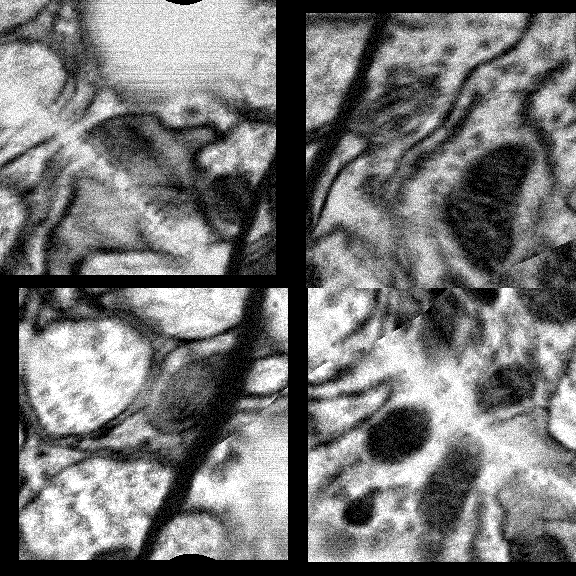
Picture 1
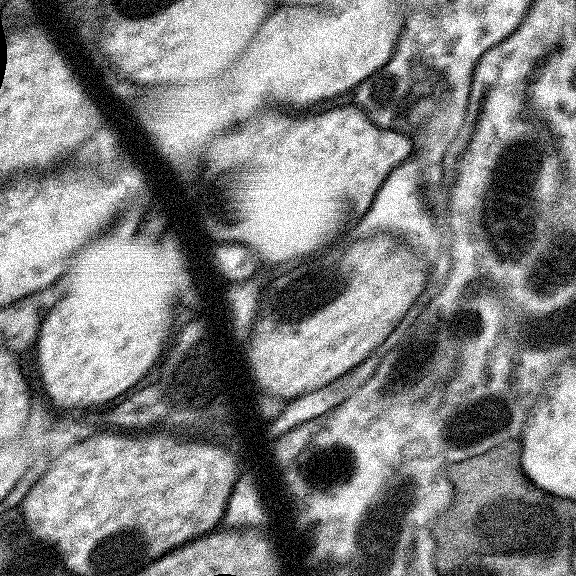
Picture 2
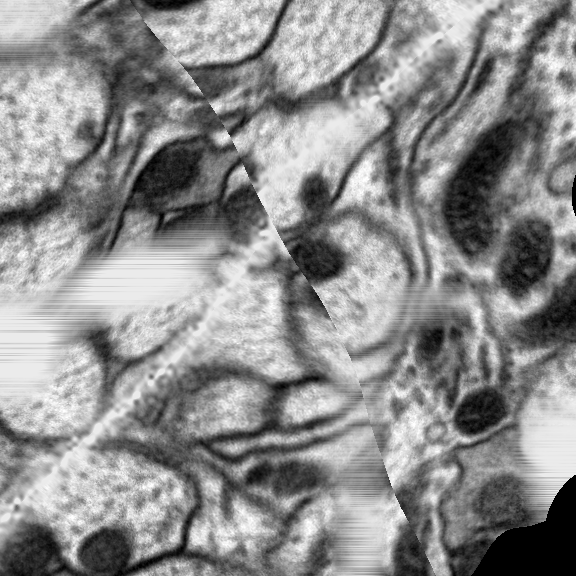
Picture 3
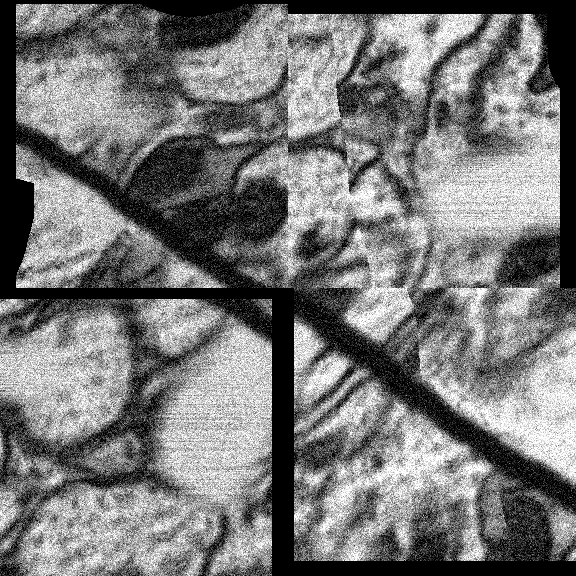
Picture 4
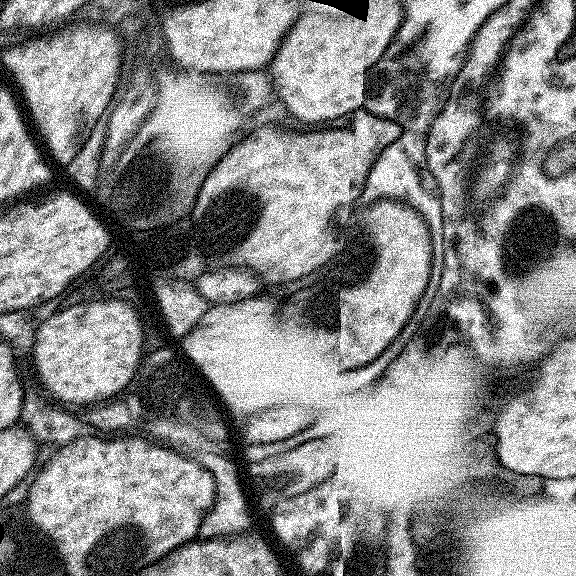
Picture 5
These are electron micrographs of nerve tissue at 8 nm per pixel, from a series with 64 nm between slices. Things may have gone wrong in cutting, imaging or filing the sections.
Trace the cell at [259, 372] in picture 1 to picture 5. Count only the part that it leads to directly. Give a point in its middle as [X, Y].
[275, 425]

